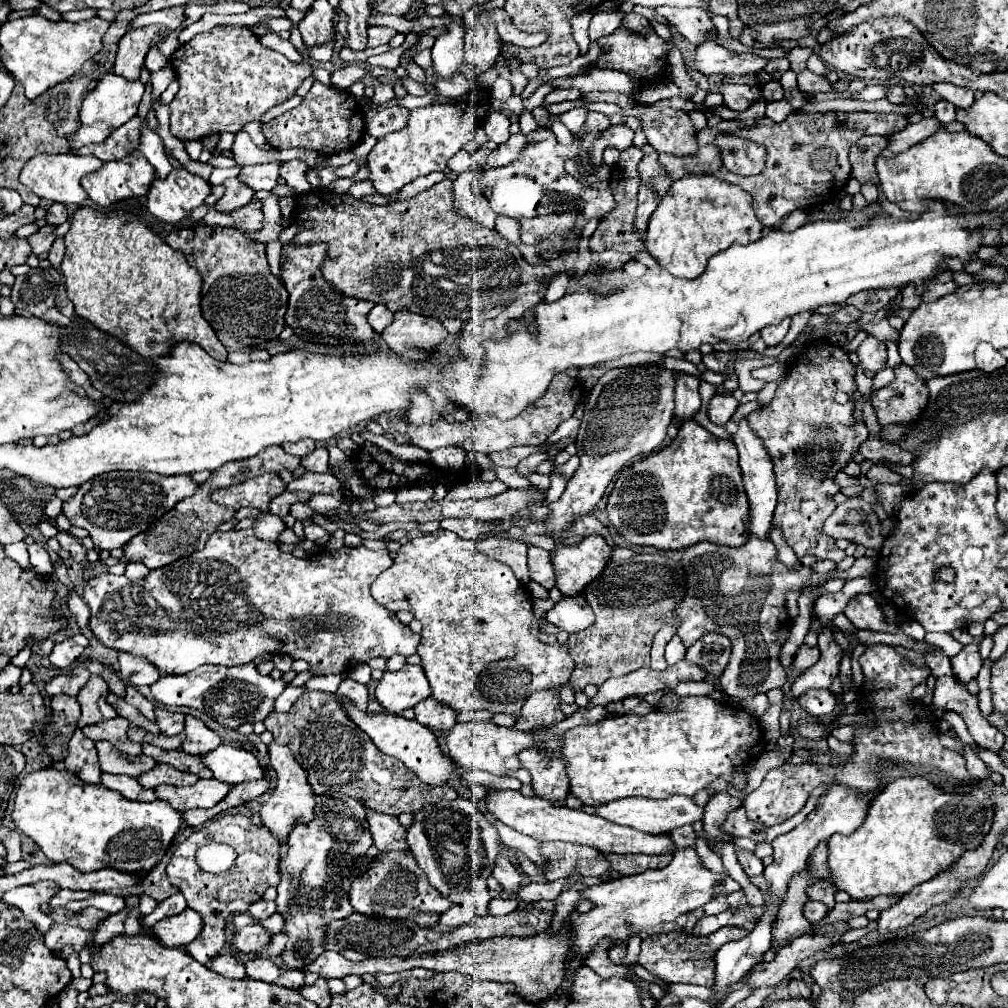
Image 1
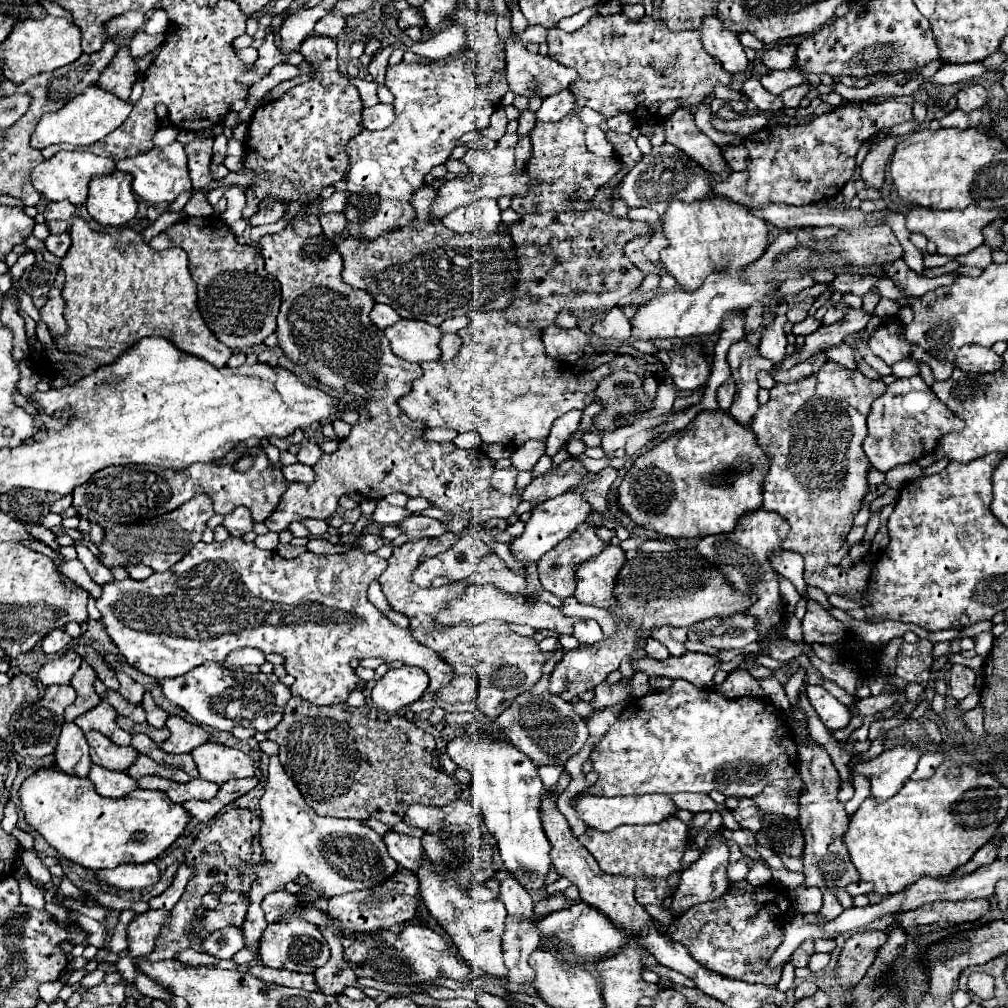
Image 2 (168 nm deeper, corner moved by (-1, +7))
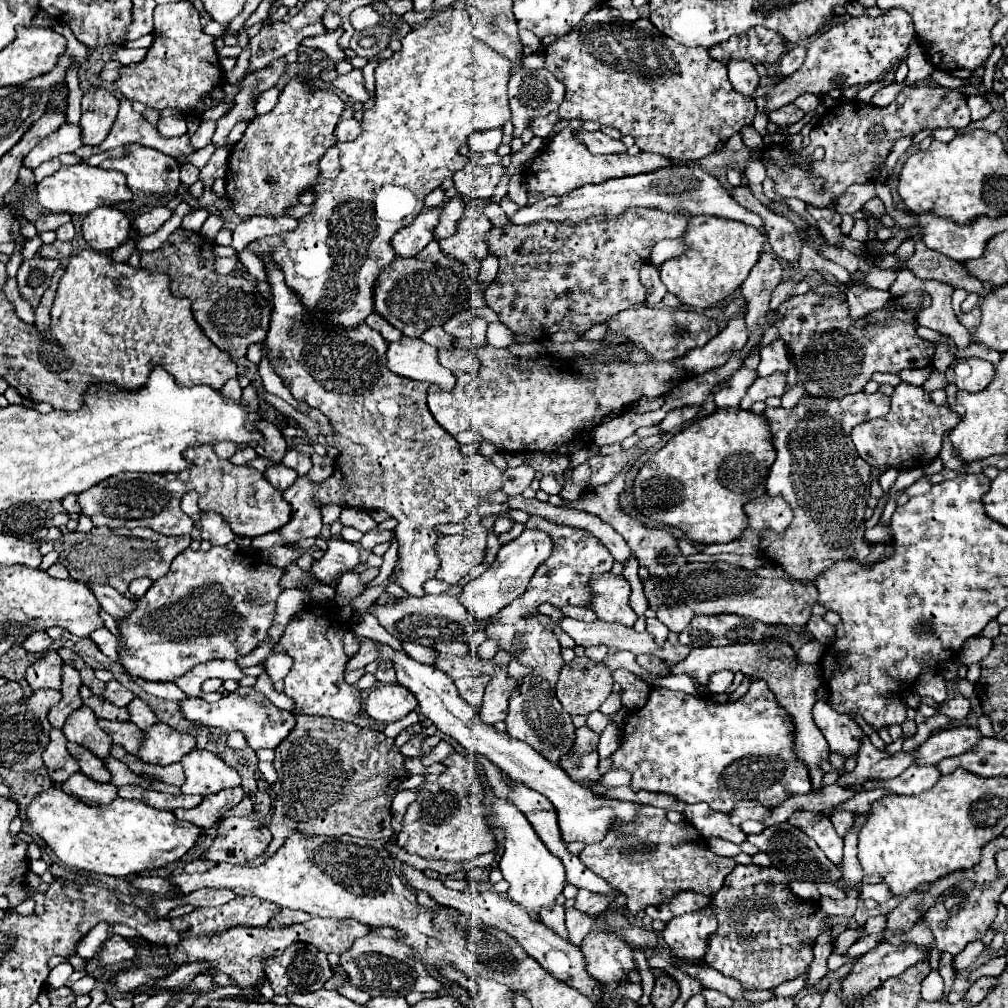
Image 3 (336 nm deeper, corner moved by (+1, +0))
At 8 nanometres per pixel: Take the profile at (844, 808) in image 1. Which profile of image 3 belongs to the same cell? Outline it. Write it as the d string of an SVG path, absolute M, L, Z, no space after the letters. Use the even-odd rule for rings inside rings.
M952 727L930 735L918 749L918 765L936 765L946 757L972 751L984 735L974 727Z

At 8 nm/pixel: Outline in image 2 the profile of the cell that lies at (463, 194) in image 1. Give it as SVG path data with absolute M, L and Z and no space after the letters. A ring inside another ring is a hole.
M480 198L468 206L460 206L442 220L454 232L494 232L500 226L500 208L496 200Z

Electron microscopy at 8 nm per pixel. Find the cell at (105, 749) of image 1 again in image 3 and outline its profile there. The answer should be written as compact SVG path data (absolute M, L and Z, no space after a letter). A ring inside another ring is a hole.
M68 743L66 747L68 747L68 753L80 763L80 771L84 775L88 775L98 783L110 783L110 773L106 771L106 767L102 767L102 759L98 759L96 755L90 755L90 751L86 751L86 747L78 747L78 743Z

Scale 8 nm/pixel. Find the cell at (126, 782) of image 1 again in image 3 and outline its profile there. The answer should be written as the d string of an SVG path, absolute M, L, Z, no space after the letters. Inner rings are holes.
M82 773L70 775L70 779L60 785L60 789L86 805L106 805L116 799L116 787L112 783L96 783Z

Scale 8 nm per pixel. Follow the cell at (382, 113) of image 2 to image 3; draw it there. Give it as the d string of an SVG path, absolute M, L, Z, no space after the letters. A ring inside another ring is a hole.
M346 119L346 121L340 121L334 129L334 137L338 143L344 143L344 141L352 141L354 137L358 137L358 131L360 131L360 121L356 119Z

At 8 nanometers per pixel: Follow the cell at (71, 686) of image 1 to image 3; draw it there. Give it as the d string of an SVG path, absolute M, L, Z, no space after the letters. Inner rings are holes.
M48 649L36 663L26 669L26 681L32 689L58 689L62 673L62 659L54 649Z

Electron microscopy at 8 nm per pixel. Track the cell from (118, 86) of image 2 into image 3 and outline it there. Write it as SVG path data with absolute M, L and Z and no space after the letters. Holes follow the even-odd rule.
M92 89L82 97L82 143L84 145L100 145L118 113L118 99L104 89Z

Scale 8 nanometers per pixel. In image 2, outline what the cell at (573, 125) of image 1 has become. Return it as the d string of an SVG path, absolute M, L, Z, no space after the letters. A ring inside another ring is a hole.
M572 110L568 116L556 122L536 122L536 126L530 130L532 140L532 158L528 160L528 170L536 174L536 178L544 184L532 186L530 196L512 200L512 208L516 212L566 212L572 210L572 202L588 202L594 198L596 190L610 182L622 168L620 162L610 158L594 156L586 150L584 144L584 128L586 124L576 116L576 110ZM554 182L554 184L552 184ZM518 202L518 204L516 204Z

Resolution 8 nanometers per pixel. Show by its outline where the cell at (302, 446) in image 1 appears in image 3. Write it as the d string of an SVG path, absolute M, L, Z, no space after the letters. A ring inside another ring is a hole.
M262 419L262 421L258 421L258 431L262 433L264 439L256 445L256 453L260 457L268 457L274 463L280 463L282 461L282 455L288 449L286 447L286 441L284 441L284 437L280 433L280 429L274 423Z

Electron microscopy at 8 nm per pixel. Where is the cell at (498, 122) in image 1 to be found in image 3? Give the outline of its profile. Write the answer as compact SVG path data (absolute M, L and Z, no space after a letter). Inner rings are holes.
M488 129L488 131L476 131L468 137L468 145L474 153L486 153L496 151L502 143L502 129Z

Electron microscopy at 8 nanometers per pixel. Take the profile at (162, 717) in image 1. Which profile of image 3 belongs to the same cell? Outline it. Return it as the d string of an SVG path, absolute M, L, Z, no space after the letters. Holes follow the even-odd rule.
M138 697L132 699L132 701L126 705L126 709L128 709L128 713L130 713L130 721L132 721L134 725L138 725L142 731L146 731L146 727L152 727L152 725L156 723L156 717L154 717L154 713L150 711L150 707L148 707L144 701L140 701Z

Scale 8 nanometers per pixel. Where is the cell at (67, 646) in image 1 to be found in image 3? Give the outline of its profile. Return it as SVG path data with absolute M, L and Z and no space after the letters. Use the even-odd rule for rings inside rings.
M44 631L32 633L32 635L28 635L28 637L22 641L22 647L24 647L26 651L30 651L30 653L42 653L42 651L46 651L46 649L52 647L52 639L50 639Z

